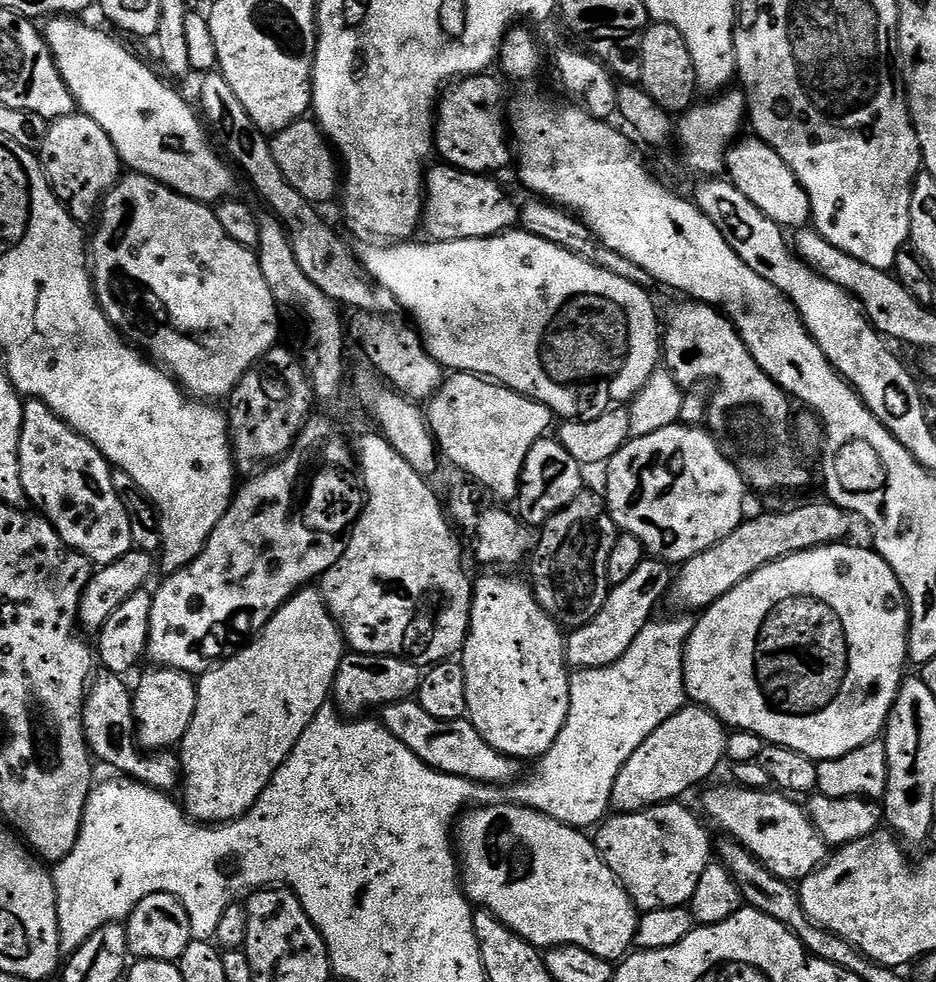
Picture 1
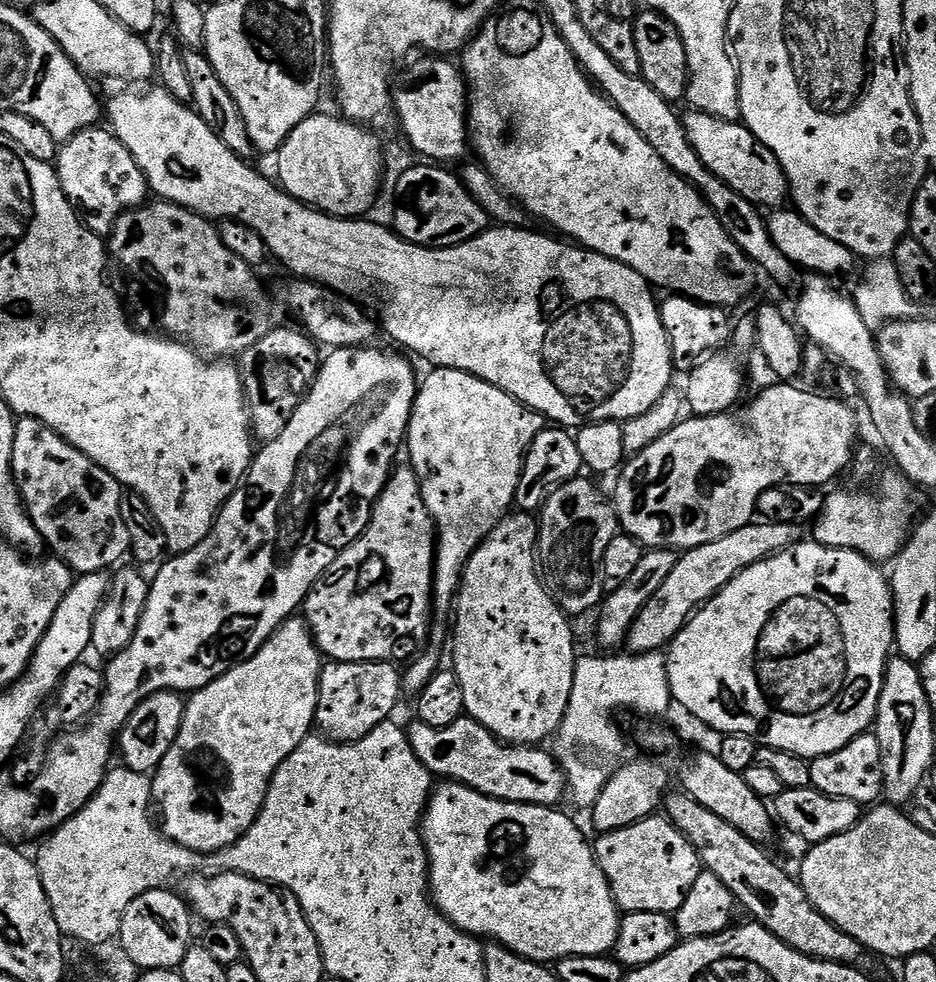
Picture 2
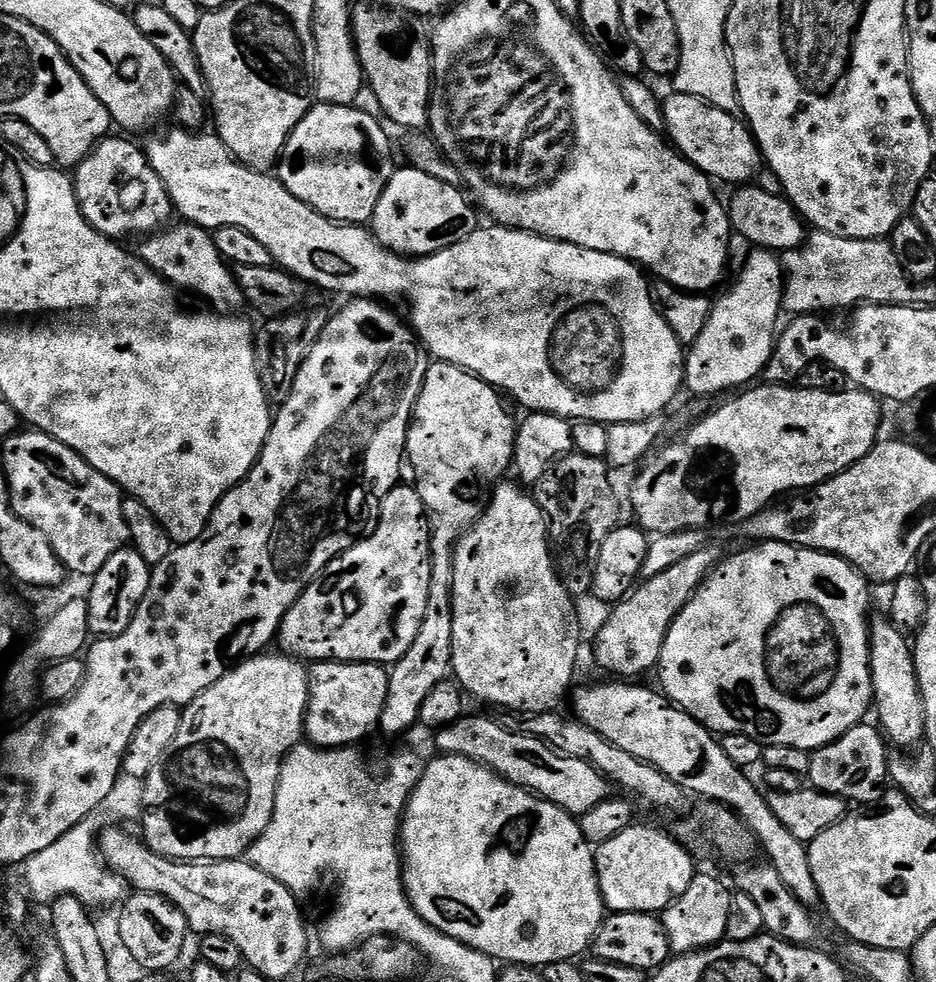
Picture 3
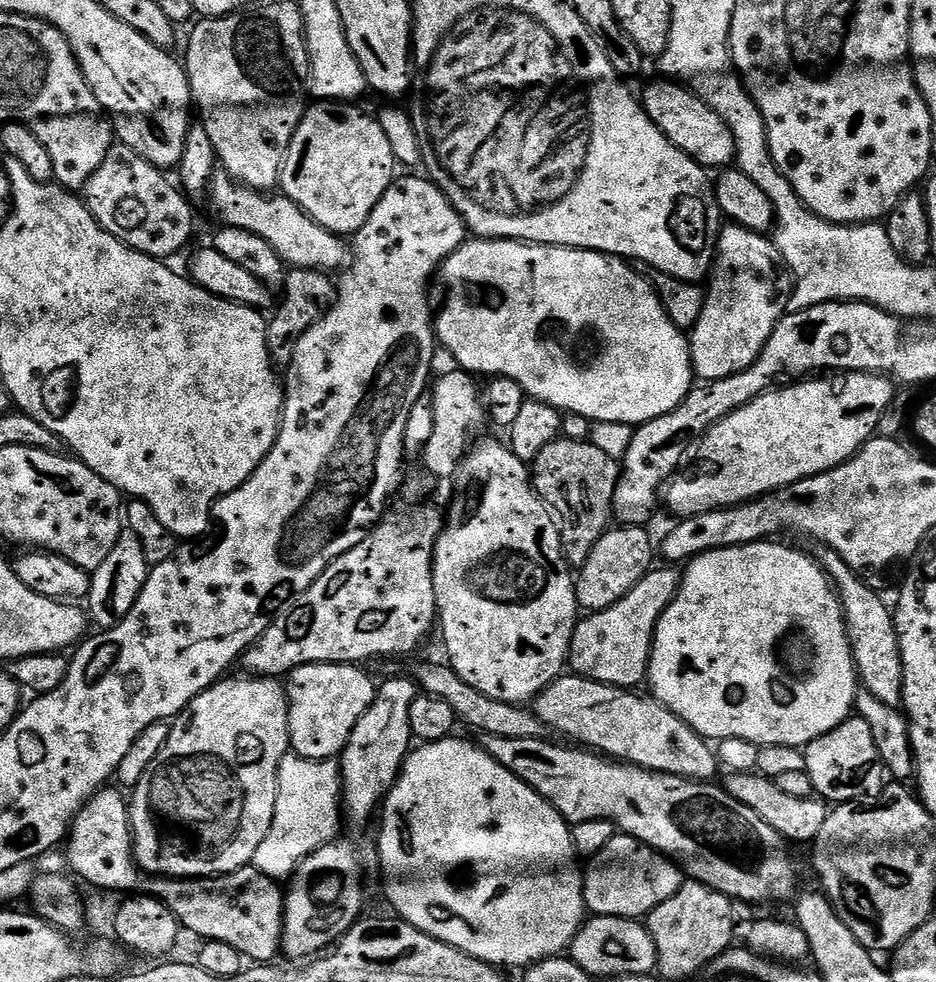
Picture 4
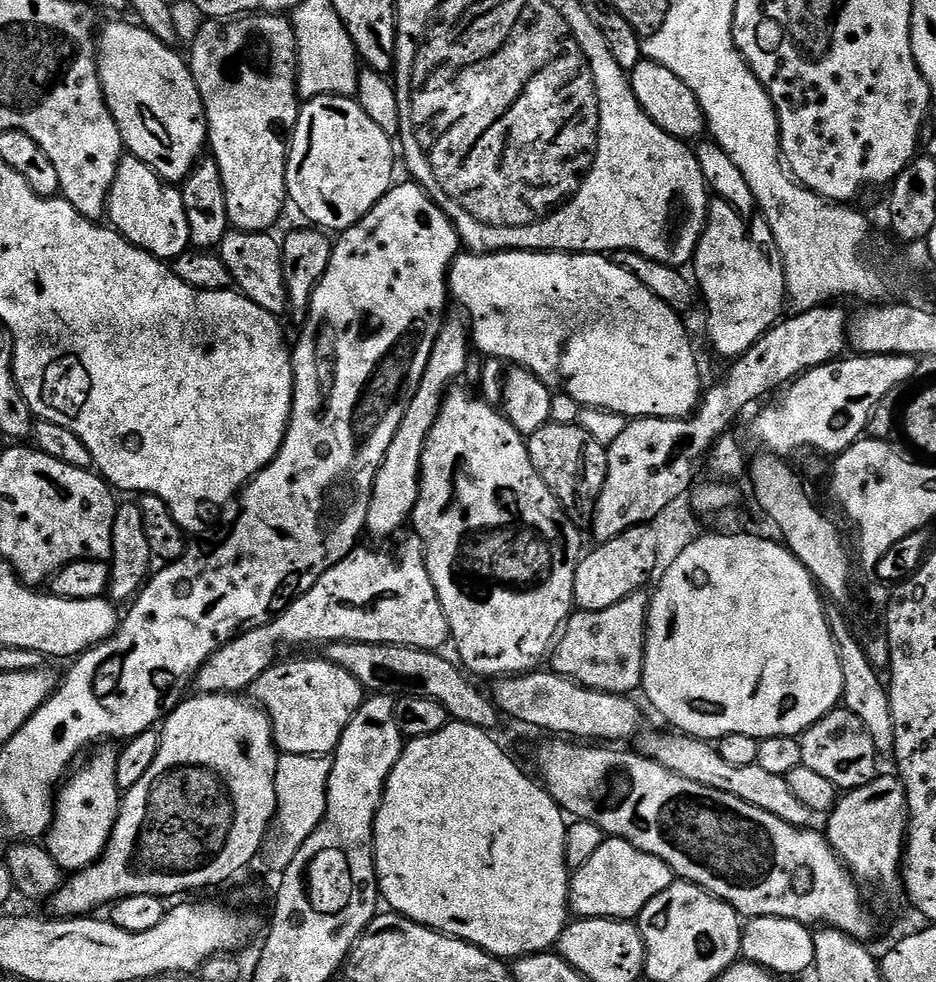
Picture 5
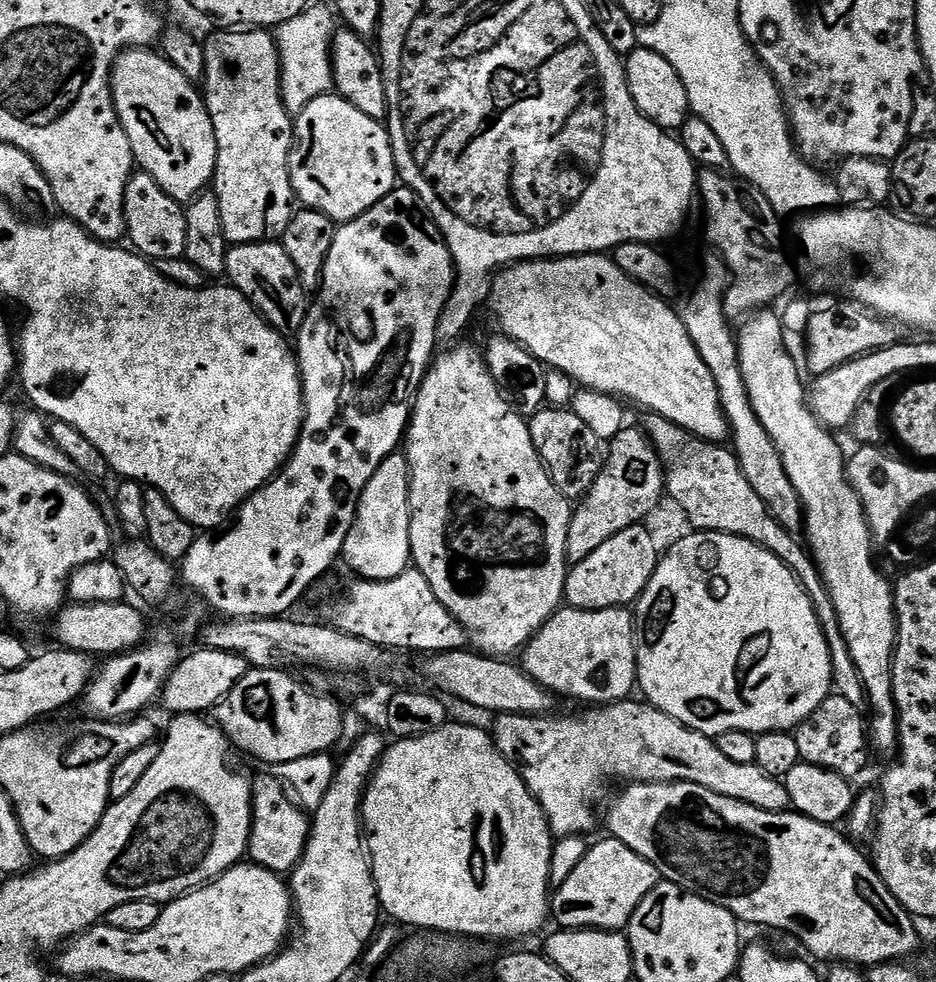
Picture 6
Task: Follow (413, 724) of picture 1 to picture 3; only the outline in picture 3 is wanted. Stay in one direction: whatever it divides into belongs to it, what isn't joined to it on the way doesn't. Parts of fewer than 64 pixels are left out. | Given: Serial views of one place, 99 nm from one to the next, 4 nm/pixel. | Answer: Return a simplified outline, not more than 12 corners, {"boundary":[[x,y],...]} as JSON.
{"boundary":[[488,716],[435,733],[577,818],[609,799],[602,773]]}

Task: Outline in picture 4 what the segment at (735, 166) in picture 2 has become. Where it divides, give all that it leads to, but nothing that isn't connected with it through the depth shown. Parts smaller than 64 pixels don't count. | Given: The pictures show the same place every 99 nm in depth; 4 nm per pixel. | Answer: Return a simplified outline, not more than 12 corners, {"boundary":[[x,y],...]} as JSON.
{"boundary":[[659,78],[644,113],[705,170],[735,161],[734,134],[691,88]]}

